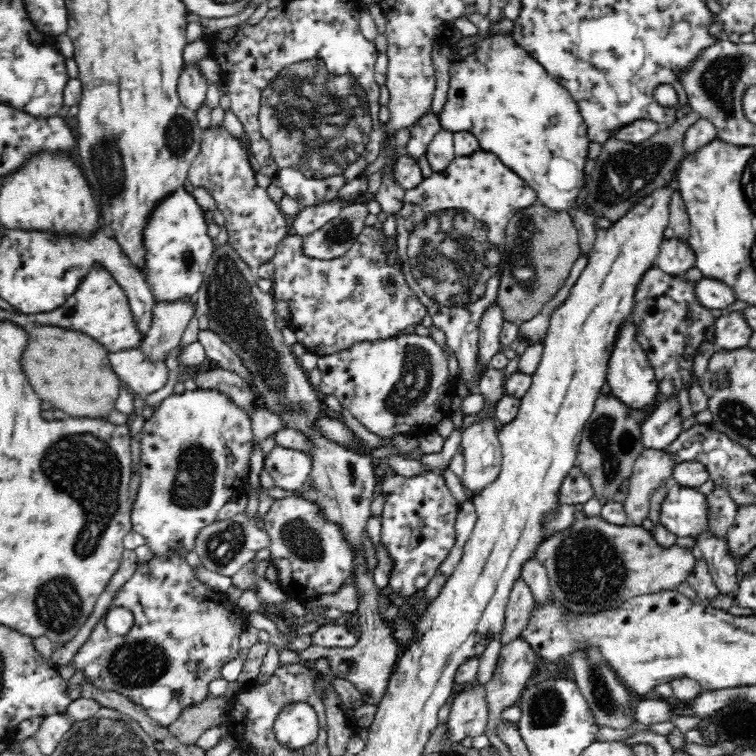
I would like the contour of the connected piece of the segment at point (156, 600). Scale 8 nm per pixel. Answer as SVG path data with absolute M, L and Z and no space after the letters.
M168 553L155 556L148 563L140 563L132 578L114 592L108 609L115 607L135 615L132 630L126 636L109 634L105 627L107 611L104 610L86 642L76 650L72 668L84 674L88 685L104 692L123 694L163 727L174 722L182 707L203 699L209 693L209 684L221 678L219 668L236 656L240 634L247 625L242 617L243 611L228 600L226 593L215 592L201 583L182 554Z

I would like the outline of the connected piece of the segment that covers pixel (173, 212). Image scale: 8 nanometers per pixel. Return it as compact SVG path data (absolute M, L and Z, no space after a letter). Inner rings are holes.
M188 185L178 187L152 215L146 228L148 270L143 273L156 300L175 299L193 295L199 289L204 271L213 256L215 239L208 234L208 222L201 204Z

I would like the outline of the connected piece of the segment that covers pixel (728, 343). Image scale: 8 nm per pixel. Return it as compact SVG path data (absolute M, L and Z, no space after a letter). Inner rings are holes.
M739 312L716 316L713 318L714 339L712 343L716 350L730 352L747 346L753 330L743 321Z

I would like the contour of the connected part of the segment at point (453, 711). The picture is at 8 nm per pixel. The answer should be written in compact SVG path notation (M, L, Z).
M476 684L472 689L452 700L448 720L445 722L446 731L444 733L445 741L450 746L456 748L456 746L461 745L460 742L462 740L484 734L484 730L486 730L487 706L483 696L484 686Z

